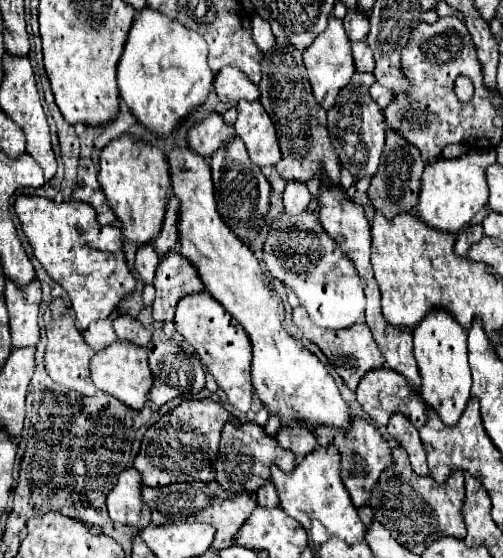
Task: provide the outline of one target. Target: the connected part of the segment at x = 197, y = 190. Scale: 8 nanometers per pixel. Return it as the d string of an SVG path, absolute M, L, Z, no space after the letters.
M190 147L186 149L174 149L168 155L170 163L170 177L172 177L172 193L180 201L180 211L178 211L178 247L180 253L190 259L190 263L196 267L204 289L218 299L220 305L224 305L226 311L244 327L252 341L252 385L262 399L262 403L268 407L270 415L278 415L280 421L292 421L294 415L298 415L302 421L306 421L308 427L314 425L330 425L330 427L348 427L350 421L350 411L344 399L338 393L338 387L332 379L332 375L326 371L326 367L318 361L314 353L310 353L300 341L296 341L284 327L284 305L280 295L268 285L258 259L254 257L252 249L246 247L244 241L236 237L236 233L230 231L230 227L224 223L216 209L216 199L214 199L214 183L210 175L208 161L192 151Z

